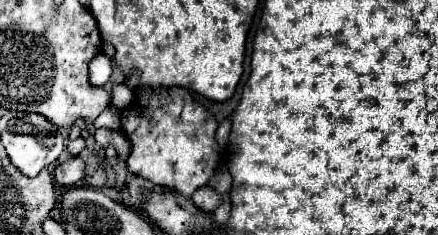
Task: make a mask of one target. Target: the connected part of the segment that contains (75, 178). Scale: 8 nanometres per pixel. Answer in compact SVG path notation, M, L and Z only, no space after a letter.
M78 156L70 158L54 168L54 180L58 186L68 188L68 186L78 184L82 178L84 178L84 162Z

